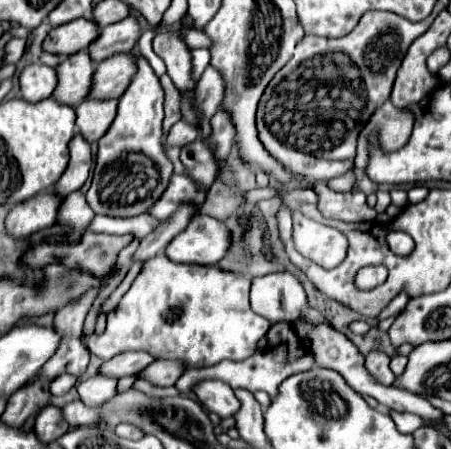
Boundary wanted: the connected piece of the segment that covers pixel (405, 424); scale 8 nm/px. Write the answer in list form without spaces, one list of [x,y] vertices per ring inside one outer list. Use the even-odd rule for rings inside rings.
[[[389,411],[389,415],[395,421],[399,433],[413,433],[421,427],[421,421],[417,419],[417,415],[403,415],[403,413],[397,413],[397,411]]]

